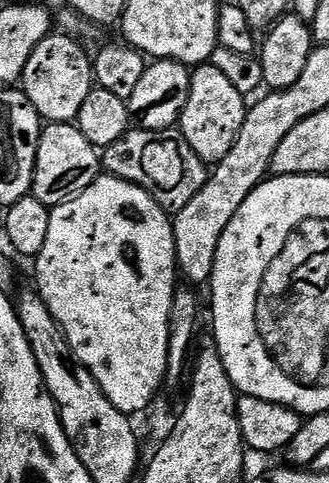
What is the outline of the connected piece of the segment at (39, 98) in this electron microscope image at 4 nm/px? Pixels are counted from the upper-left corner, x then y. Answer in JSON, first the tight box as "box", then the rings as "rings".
{"box":[20,32,95,123],"rings":[[[50,32],[31,52],[27,60],[27,68],[21,73],[20,89],[31,100],[35,112],[46,123],[67,122],[76,123],[79,108],[83,108],[83,100],[95,88],[94,63],[85,59],[82,43],[68,34]]]}

